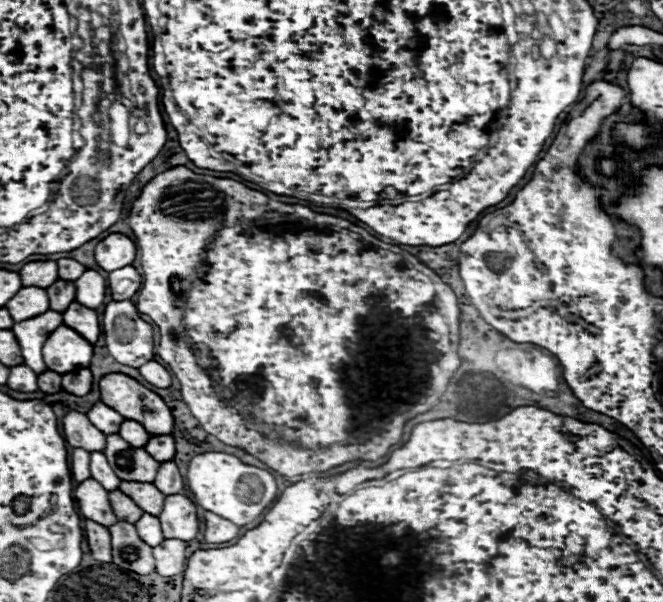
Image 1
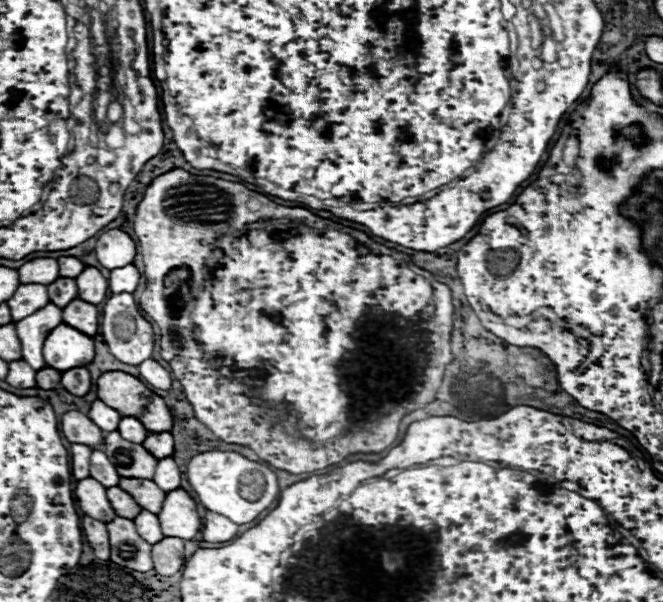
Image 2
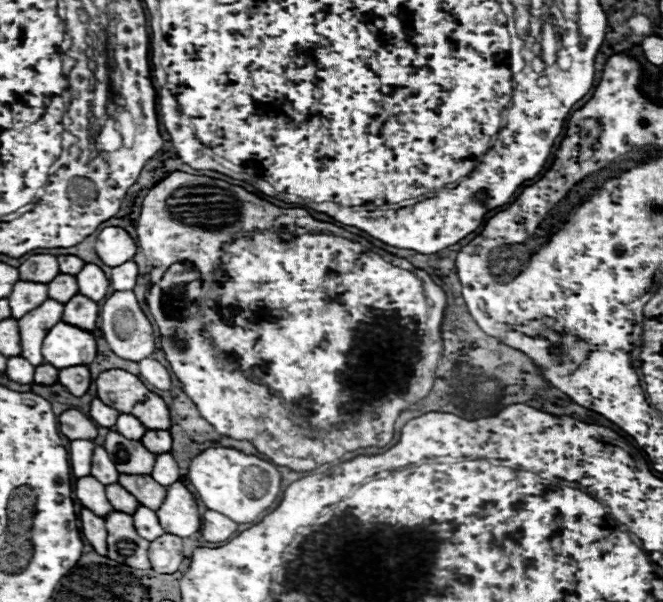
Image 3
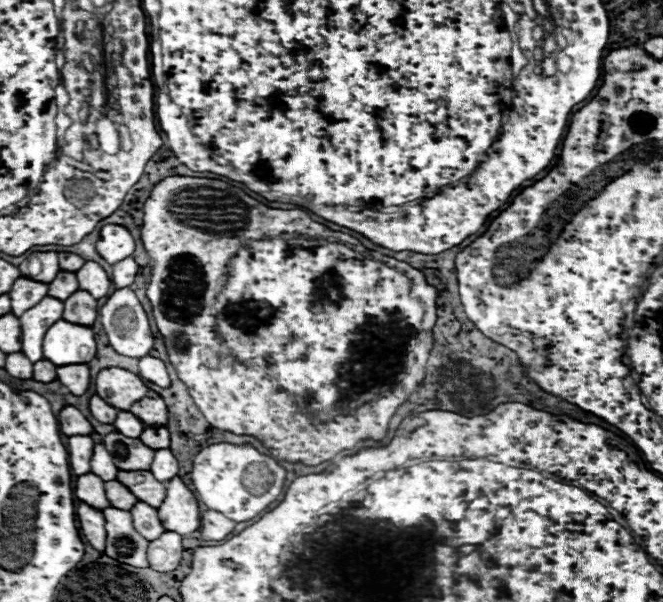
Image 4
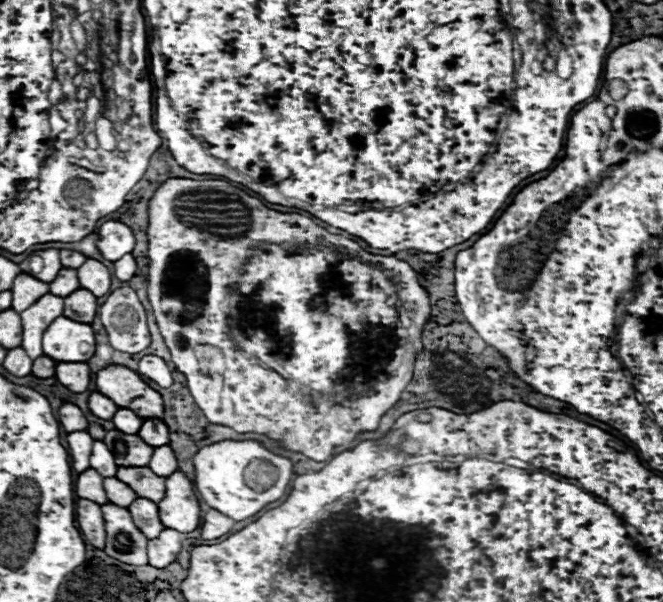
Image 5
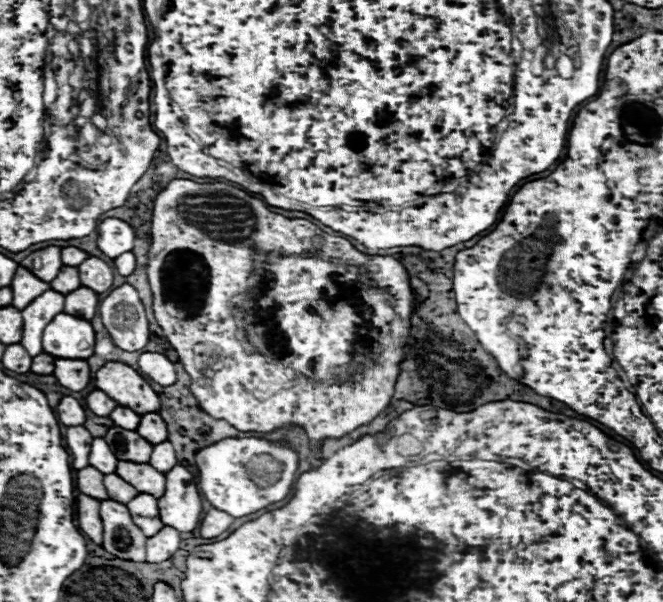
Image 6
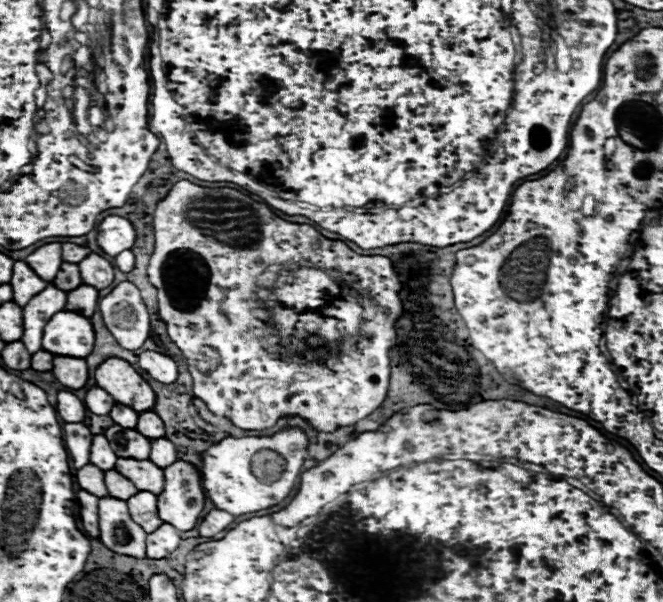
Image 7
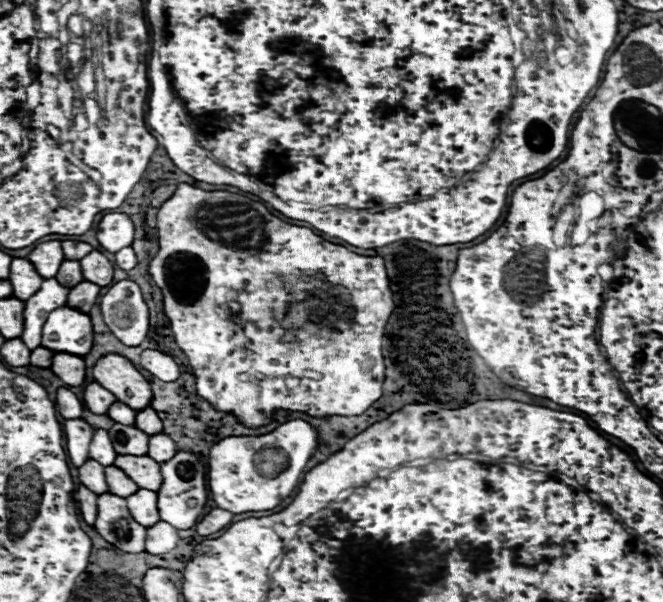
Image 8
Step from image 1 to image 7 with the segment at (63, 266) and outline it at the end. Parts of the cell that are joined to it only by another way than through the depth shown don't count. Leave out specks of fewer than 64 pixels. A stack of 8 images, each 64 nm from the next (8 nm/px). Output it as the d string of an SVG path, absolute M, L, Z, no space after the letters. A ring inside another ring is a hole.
M62 244L62 260L64 262L72 262L72 264L78 264L80 260L84 260L86 256L90 254L90 250L86 246L78 246L78 244Z

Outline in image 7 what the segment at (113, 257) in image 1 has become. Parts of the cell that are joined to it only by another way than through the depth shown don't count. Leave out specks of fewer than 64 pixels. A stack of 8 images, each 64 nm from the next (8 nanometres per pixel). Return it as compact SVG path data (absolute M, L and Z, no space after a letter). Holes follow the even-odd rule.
M106 216L98 224L98 246L110 256L120 254L122 250L130 250L134 240L134 226L124 216Z

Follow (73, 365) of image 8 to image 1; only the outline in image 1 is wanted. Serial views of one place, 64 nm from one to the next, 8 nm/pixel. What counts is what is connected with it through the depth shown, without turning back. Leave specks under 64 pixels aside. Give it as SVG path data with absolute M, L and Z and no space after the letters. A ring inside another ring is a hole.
M74 370L62 376L62 388L74 396L84 396L92 388L92 374L90 370Z

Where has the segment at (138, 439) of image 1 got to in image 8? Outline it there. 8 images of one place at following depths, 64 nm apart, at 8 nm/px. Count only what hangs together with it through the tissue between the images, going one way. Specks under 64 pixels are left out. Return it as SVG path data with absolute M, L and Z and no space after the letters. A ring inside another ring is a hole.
M114 402L114 406L110 406L110 410L106 412L114 422L120 422L120 424L126 424L126 426L132 426L134 420L136 420L136 412L126 406L124 402Z

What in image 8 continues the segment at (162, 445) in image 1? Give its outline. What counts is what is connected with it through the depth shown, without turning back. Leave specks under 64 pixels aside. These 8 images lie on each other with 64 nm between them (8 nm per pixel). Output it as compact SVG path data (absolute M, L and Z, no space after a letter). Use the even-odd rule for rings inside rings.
M146 406L144 410L138 410L136 412L134 426L140 428L142 432L146 432L148 436L162 432L162 420L160 420L160 416L156 414L156 410L152 406Z

